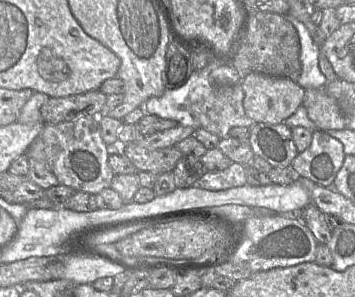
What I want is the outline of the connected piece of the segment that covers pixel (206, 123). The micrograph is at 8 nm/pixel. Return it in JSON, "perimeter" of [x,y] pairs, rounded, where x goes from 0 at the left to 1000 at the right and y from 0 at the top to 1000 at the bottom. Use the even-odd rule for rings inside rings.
{"perimeter":[[[679,283],[656,290],[611,290],[600,293],[597,313],[577,333],[541,350],[532,377],[561,411],[563,428],[586,444],[606,451],[620,468],[642,465],[645,441],[659,428],[707,431],[721,418],[701,397],[685,364],[687,306]]]}

